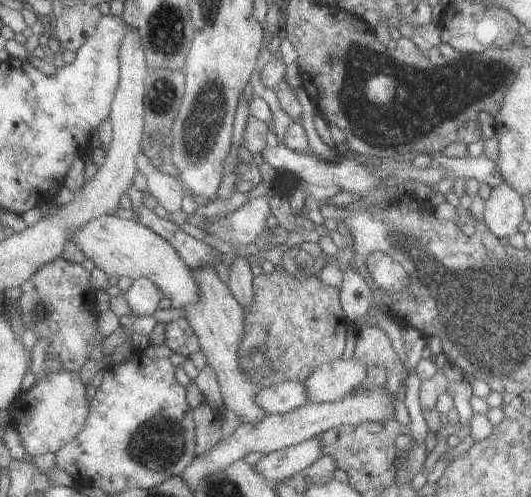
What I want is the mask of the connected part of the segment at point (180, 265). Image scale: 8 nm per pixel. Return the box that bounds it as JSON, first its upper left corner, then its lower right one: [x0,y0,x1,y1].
[72,215,200,308]

